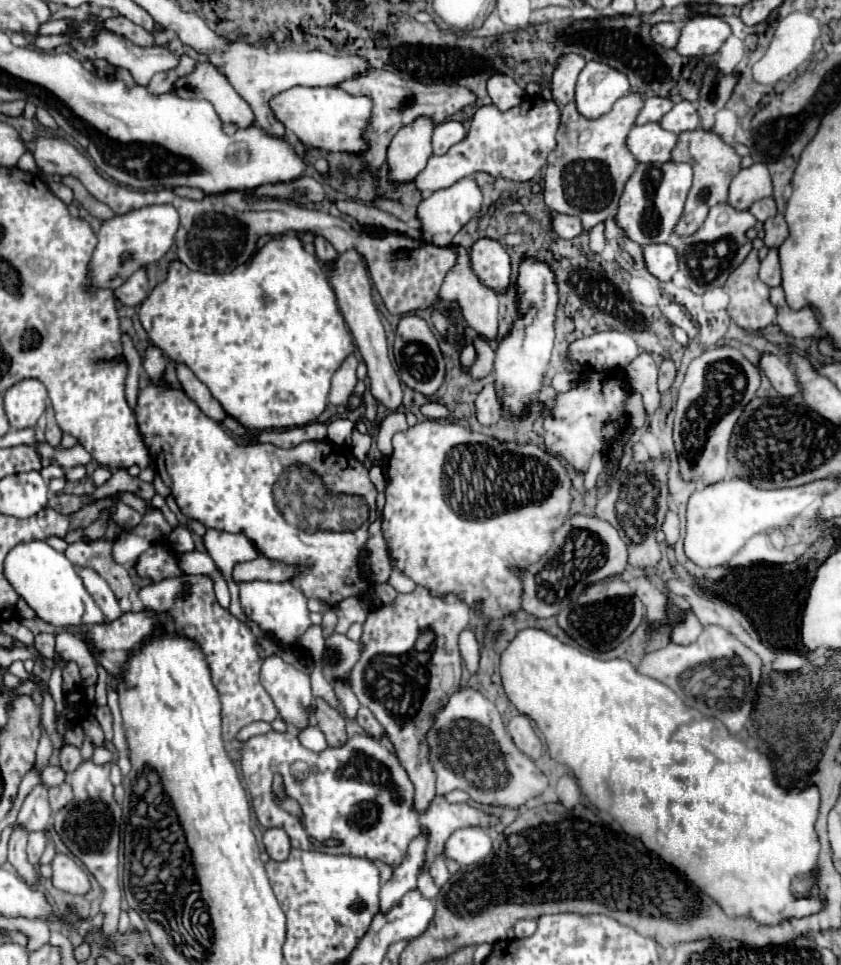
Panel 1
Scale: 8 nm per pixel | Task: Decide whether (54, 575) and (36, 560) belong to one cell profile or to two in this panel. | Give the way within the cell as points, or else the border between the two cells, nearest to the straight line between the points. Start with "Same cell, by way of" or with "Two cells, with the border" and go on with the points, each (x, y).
Same cell, by way of (43, 569)

